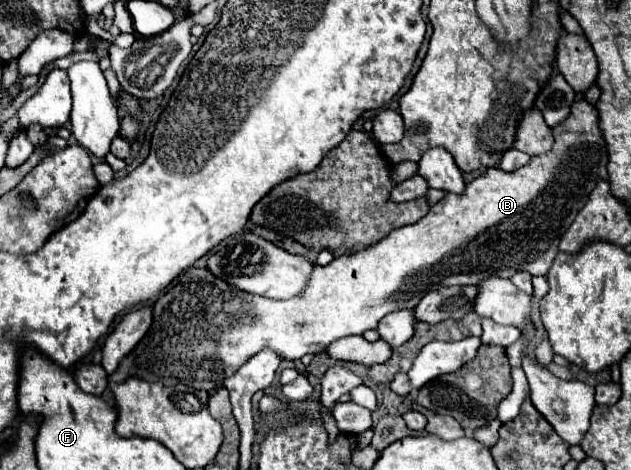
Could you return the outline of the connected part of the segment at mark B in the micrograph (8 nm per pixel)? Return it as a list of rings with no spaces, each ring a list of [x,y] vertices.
[[[580,100],[572,106],[570,110],[570,116],[552,128],[554,130],[554,146],[550,152],[546,154],[538,154],[538,156],[532,156],[530,162],[522,168],[518,168],[516,172],[504,172],[500,168],[488,168],[486,174],[474,178],[468,186],[466,186],[466,192],[462,196],[456,196],[456,194],[446,194],[440,202],[436,202],[432,208],[430,208],[430,214],[426,214],[424,218],[420,218],[416,224],[410,224],[410,226],[404,226],[404,228],[398,228],[394,232],[390,232],[384,240],[380,240],[378,244],[374,246],[368,246],[366,250],[360,250],[358,254],[354,256],[340,256],[340,258],[334,258],[328,266],[316,266],[314,272],[312,272],[312,278],[308,282],[308,288],[296,296],[296,298],[290,298],[290,300],[268,300],[264,296],[256,296],[256,294],[248,294],[244,290],[238,290],[236,286],[230,286],[226,282],[222,282],[220,278],[216,278],[210,270],[206,268],[188,268],[184,270],[176,282],[154,302],[154,322],[152,322],[152,328],[148,330],[148,334],[144,336],[144,340],[128,354],[122,358],[118,370],[110,376],[110,380],[114,382],[124,382],[126,376],[138,376],[138,378],[144,378],[144,380],[150,380],[150,382],[162,382],[162,384],[174,384],[176,380],[180,382],[188,382],[200,390],[206,390],[206,392],[212,392],[212,390],[218,390],[222,384],[224,384],[224,378],[232,376],[246,360],[250,360],[256,352],[264,350],[264,348],[272,348],[276,350],[284,360],[300,360],[304,354],[310,354],[310,352],[324,352],[326,346],[338,338],[344,338],[344,336],[352,336],[352,334],[364,334],[366,330],[370,328],[376,328],[376,324],[390,312],[396,312],[396,310],[402,310],[402,308],[408,308],[412,310],[420,298],[428,292],[428,290],[434,290],[436,286],[466,286],[466,284],[478,284],[482,282],[484,278],[490,278],[490,276],[500,276],[500,278],[510,278],[516,270],[528,270],[532,276],[546,276],[546,272],[550,270],[556,254],[558,254],[558,242],[560,242],[560,236],[564,234],[564,230],[572,224],[572,220],[576,218],[576,214],[582,210],[582,206],[586,204],[588,200],[588,194],[590,190],[596,186],[596,182],[600,180],[608,180],[608,172],[606,172],[606,162],[608,162],[608,154],[606,154],[606,142],[602,138],[602,132],[598,128],[598,110],[594,106],[590,106],[586,100]]]

